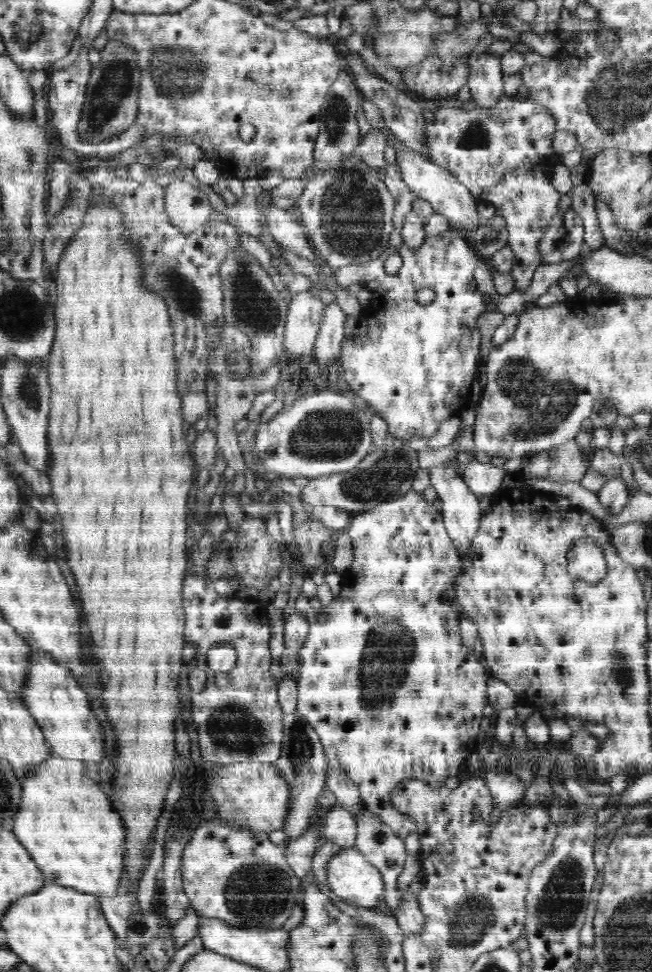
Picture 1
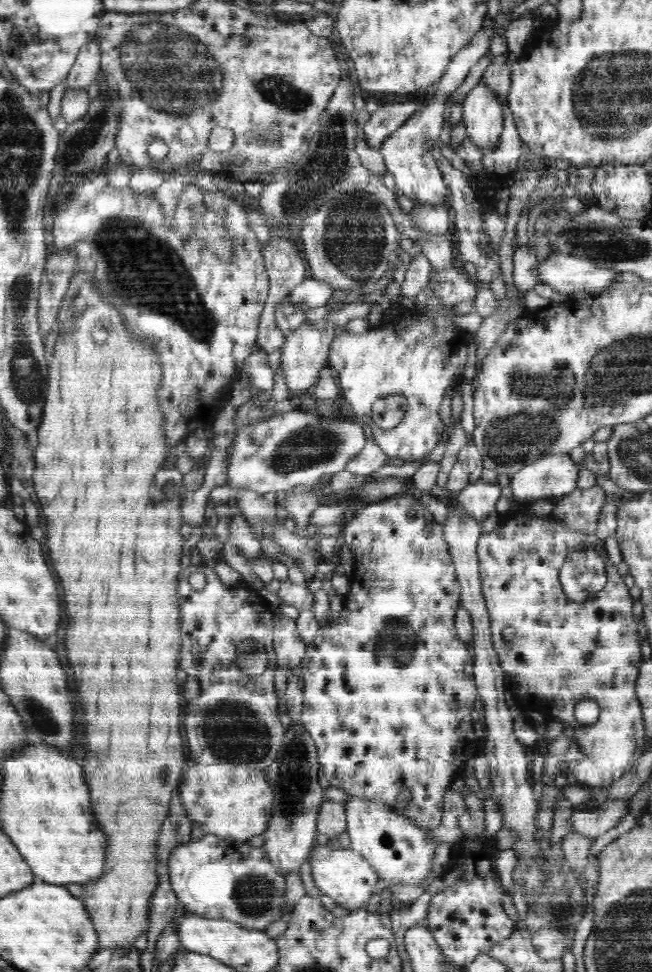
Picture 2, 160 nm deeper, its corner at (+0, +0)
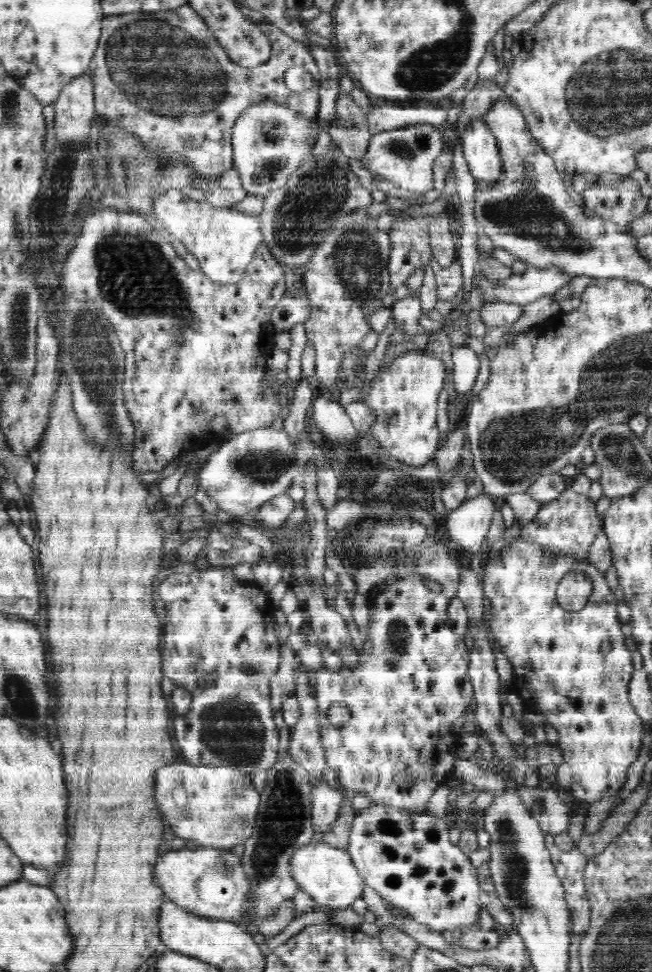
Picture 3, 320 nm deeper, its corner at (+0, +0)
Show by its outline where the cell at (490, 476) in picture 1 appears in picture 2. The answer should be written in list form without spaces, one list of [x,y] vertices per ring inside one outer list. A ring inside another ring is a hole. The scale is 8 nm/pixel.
[[[482,479],[468,484],[454,497],[464,514],[471,514],[476,522],[484,522],[495,510],[498,498],[502,496],[502,487],[497,483],[486,483]]]

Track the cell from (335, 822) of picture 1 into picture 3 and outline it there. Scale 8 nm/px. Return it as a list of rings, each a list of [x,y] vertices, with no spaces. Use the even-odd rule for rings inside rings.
[[[316,781],[311,792],[311,819],[316,831],[325,833],[331,829],[344,798],[346,794],[332,789],[324,781]]]

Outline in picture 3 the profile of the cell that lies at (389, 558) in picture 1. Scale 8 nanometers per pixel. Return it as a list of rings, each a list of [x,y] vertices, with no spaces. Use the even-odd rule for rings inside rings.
[[[396,518],[396,522],[394,522],[394,524],[388,524],[388,526],[386,526],[386,520],[384,520],[384,522],[372,524],[370,530],[364,530],[364,528],[360,530],[358,540],[360,540],[360,544],[366,548],[366,552],[368,552],[370,556],[374,556],[374,558],[386,558],[392,550],[396,550],[396,552],[398,552],[398,550],[406,552],[406,560],[400,562],[400,566],[396,568],[396,576],[402,576],[402,580],[400,580],[400,582],[388,580],[380,590],[372,590],[372,594],[370,594],[370,600],[372,600],[372,604],[376,606],[376,612],[374,612],[372,618],[370,618],[370,638],[368,638],[370,642],[366,642],[366,646],[364,646],[364,650],[368,652],[368,660],[364,662],[364,666],[360,666],[360,670],[356,670],[354,674],[350,674],[350,670],[342,670],[340,674],[336,674],[336,672],[332,672],[332,670],[318,670],[318,672],[314,672],[314,688],[316,688],[316,701],[319,707],[318,721],[320,721],[320,728],[318,729],[320,729],[320,733],[322,733],[322,745],[324,745],[324,749],[326,749],[327,764],[330,768],[338,770],[338,780],[340,780],[341,786],[343,786],[350,795],[364,792],[364,794],[372,796],[378,804],[388,805],[390,807],[400,806],[400,808],[404,809],[418,808],[419,813],[424,813],[426,802],[430,800],[430,796],[434,794],[434,790],[446,780],[446,774],[448,774],[450,766],[456,761],[456,740],[452,738],[448,726],[466,712],[468,704],[470,704],[472,698],[474,698],[474,692],[472,692],[474,688],[472,688],[472,684],[470,684],[470,680],[468,680],[468,658],[470,658],[470,652],[466,650],[465,643],[462,642],[462,636],[456,635],[452,632],[452,628],[448,626],[448,622],[450,622],[447,614],[447,608],[450,606],[448,602],[451,602],[451,600],[457,596],[460,582],[460,564],[459,561],[454,562],[454,558],[450,558],[450,554],[448,554],[448,550],[446,550],[444,544],[432,544],[430,548],[424,548],[422,544],[424,544],[424,538],[426,538],[427,534],[426,527],[420,524],[420,522],[412,522],[411,518],[404,518],[404,520]],[[428,580],[430,580],[430,582],[436,582],[436,584],[438,584],[438,590],[432,590],[432,588],[428,586]],[[334,704],[342,707],[346,706],[346,708],[350,710],[350,716],[352,716],[352,718],[344,722],[342,726],[334,725],[327,719],[327,712]]]

